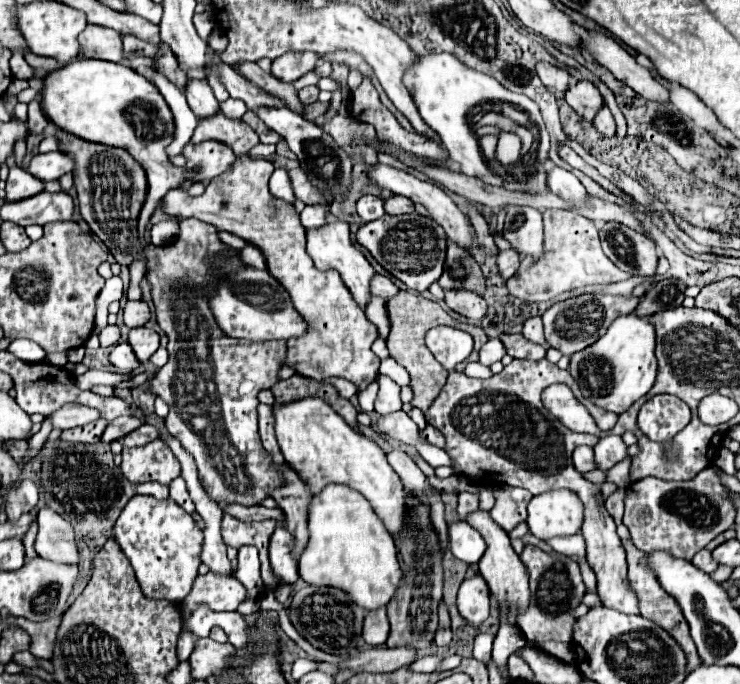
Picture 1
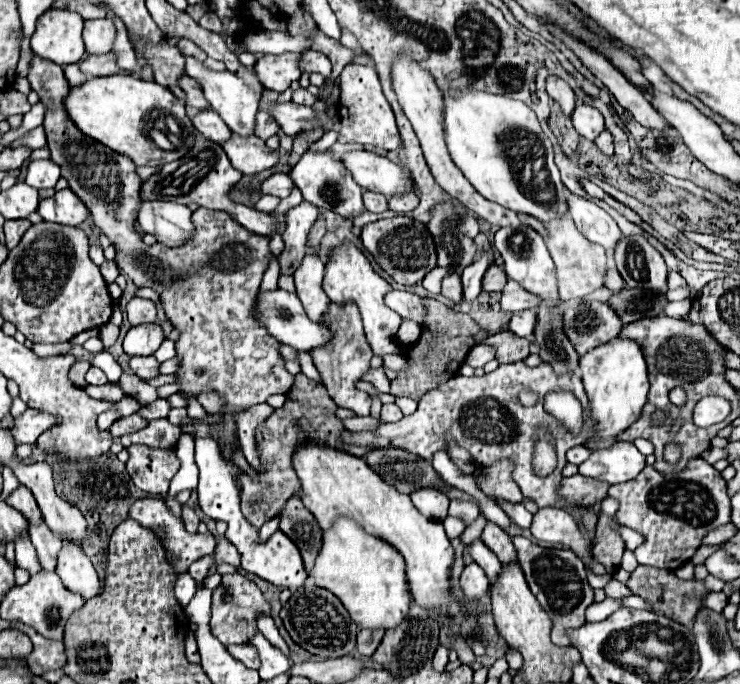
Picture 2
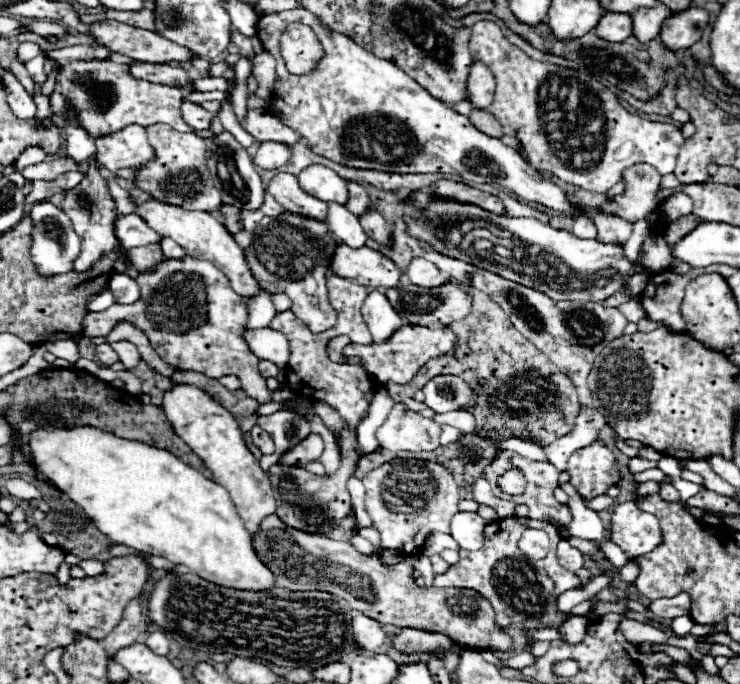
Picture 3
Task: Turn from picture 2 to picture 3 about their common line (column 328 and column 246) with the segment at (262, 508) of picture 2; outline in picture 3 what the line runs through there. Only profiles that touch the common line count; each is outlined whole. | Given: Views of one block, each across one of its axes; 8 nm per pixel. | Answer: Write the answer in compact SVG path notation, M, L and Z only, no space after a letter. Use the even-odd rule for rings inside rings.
M176 370L172 376L170 376L172 384L190 384L190 386L196 386L196 388L202 388L206 394L210 394L214 400L218 400L218 404L222 404L232 416L234 420L238 420L238 426L242 430L242 438L248 446L248 450L260 458L262 452L250 442L250 430L256 422L256 408L258 408L258 402L248 398L242 390L236 390L236 392L230 392L226 390L224 386L220 386L218 380L214 378L208 378L208 376L202 376L198 372L190 372L190 370Z

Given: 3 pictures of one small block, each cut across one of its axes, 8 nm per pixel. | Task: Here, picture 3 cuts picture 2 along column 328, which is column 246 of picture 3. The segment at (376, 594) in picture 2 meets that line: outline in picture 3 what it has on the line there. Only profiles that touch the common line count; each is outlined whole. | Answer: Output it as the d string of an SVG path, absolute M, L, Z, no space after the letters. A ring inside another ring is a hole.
M64 422L36 430L30 440L32 456L42 474L46 474L60 490L78 502L86 514L96 522L98 530L114 542L130 546L138 552L162 556L174 564L184 564L204 580L226 588L242 588L250 592L266 590L276 584L274 574L258 558L252 546L252 534L244 528L226 488L204 478L194 468L186 466L174 454L152 448L140 442L122 440L114 434L104 434L96 428L70 428Z

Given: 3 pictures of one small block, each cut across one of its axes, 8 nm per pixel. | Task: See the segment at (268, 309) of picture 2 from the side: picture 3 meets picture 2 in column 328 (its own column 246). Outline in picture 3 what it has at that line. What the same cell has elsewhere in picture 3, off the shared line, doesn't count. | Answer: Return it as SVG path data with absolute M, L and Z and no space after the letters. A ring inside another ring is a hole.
M260 328L260 330L246 330L246 342L250 350L260 360L270 360L280 370L284 370L290 362L290 342L282 332L276 332L272 328Z

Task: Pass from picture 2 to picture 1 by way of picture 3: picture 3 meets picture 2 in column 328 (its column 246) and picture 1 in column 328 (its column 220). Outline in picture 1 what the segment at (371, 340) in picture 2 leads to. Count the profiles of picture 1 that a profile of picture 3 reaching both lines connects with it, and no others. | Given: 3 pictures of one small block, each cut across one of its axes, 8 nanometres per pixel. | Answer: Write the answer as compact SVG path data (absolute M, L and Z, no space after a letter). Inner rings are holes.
M336 220L336 222L328 222L326 226L322 226L318 230L308 230L308 246L306 248L318 270L338 270L340 272L346 288L352 292L352 296L360 308L364 308L368 304L370 280L374 278L376 270L370 266L370 262L364 258L364 254L352 246L348 222Z

